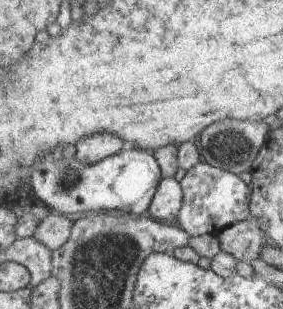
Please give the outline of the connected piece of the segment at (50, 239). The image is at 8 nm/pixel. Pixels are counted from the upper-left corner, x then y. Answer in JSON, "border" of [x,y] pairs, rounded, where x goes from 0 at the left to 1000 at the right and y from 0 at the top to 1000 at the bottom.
{"border":[[[177,680],[127,735],[117,767],[187,812],[216,806],[251,773],[261,718],[219,689]]]}

